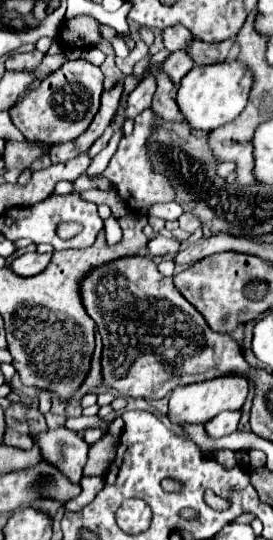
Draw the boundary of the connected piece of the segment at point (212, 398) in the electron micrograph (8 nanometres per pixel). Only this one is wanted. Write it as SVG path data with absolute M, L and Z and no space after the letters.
M238 373L214 377L214 379L202 381L202 383L192 383L192 385L176 387L172 391L172 397L170 397L170 413L168 413L168 417L170 417L170 421L174 425L182 425L182 423L206 423L216 413L242 409L242 405L246 401L246 395L248 395L248 379L242 377L242 375L238 375Z

